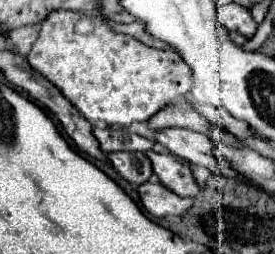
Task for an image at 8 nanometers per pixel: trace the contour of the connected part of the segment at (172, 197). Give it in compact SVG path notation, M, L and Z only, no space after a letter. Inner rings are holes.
M142 183L138 187L138 195L140 195L144 209L152 217L182 215L194 203L194 199L186 199L186 197L176 195L176 193L170 193L170 189L166 189L160 183Z

